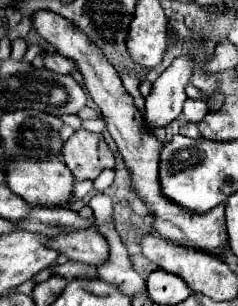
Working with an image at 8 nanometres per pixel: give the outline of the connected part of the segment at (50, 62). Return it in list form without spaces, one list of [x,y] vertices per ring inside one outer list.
[[[44,52],[42,56],[44,56],[44,66],[46,66],[48,70],[56,72],[56,74],[70,74],[72,70],[76,70],[76,64],[74,64],[72,60],[68,60],[68,58],[60,56],[58,52],[54,52],[54,54]]]

